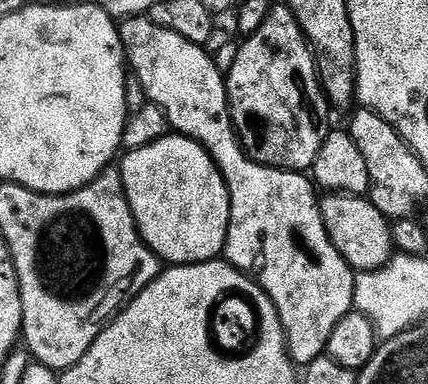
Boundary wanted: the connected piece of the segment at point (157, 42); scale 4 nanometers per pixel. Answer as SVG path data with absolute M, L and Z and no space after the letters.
M148 16L125 18L119 23L119 28L120 38L124 42L127 65L130 67L131 73L138 80L142 80L142 88L146 92L149 103L157 106L161 112L165 114L169 127L171 127L177 135L184 135L188 138L193 138L196 142L200 142L223 174L225 183L228 186L229 198L232 201L232 215L229 216L228 241L226 247L227 261L235 266L237 270L251 276L270 296L270 300L276 306L280 322L284 326L288 353L293 363L300 368L307 367L309 362L321 357L321 355L327 351L330 332L334 332L338 320L342 320L342 316L346 316L353 309L357 279L357 275L354 273L352 267L348 265L348 261L338 252L338 248L334 248L334 244L326 232L324 221L320 215L317 187L313 185L303 173L295 170L275 170L272 166L264 166L261 162L256 162L255 159L248 154L247 150L244 149L243 143L240 142L240 135L237 133L236 125L232 122L232 111L228 108L228 84L225 75L222 73L222 70L216 67L215 60L207 54L209 51L205 49L205 47L194 44L182 36L178 36L178 32L170 32L166 28L154 24L151 17Z

